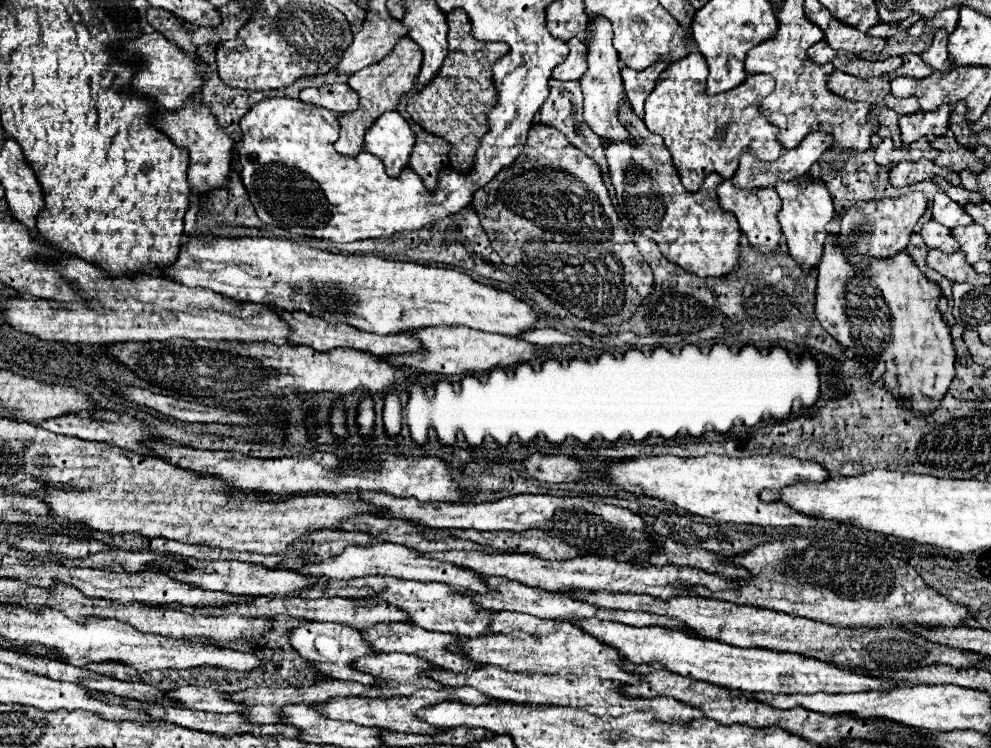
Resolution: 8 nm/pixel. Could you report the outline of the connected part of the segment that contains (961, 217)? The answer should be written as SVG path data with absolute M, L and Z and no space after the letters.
M937 192L933 198L933 220L947 228L967 226L973 222L971 216L967 216L965 210L957 202L953 202L945 192Z

